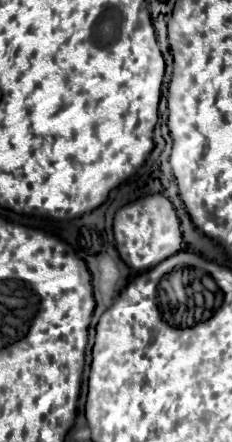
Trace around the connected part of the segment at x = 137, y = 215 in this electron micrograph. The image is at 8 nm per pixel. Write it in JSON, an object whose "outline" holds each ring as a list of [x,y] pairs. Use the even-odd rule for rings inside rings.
{"outline":[[[162,193],[146,195],[142,199],[136,199],[114,215],[114,239],[116,249],[126,265],[130,265],[136,271],[148,271],[166,257],[174,255],[182,247],[182,231],[180,231],[180,219],[176,215],[174,205],[170,199],[166,199]]]}

